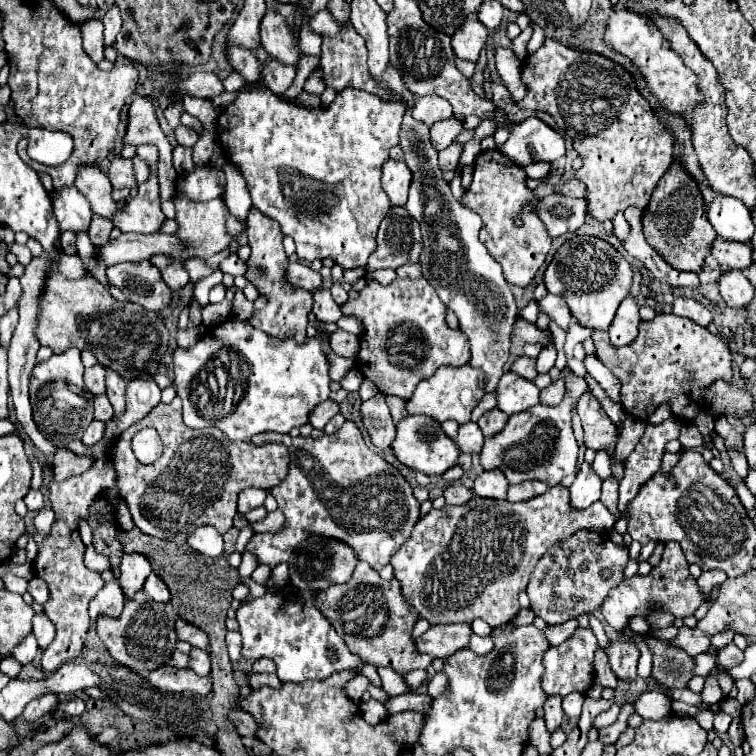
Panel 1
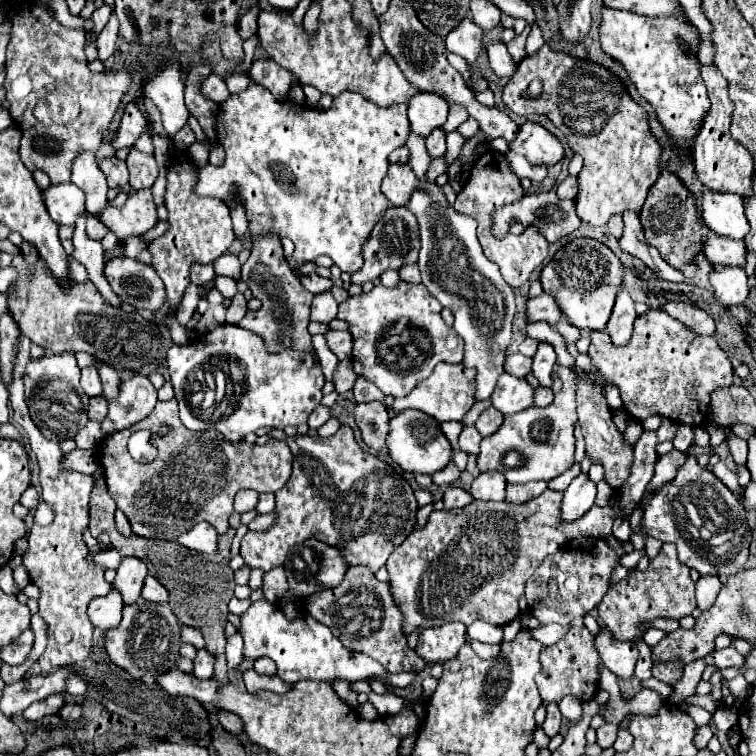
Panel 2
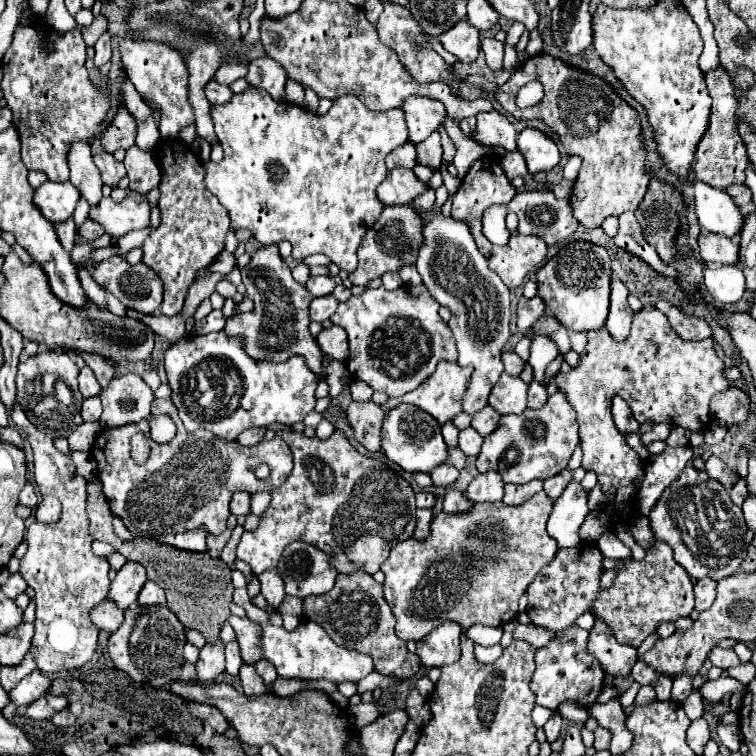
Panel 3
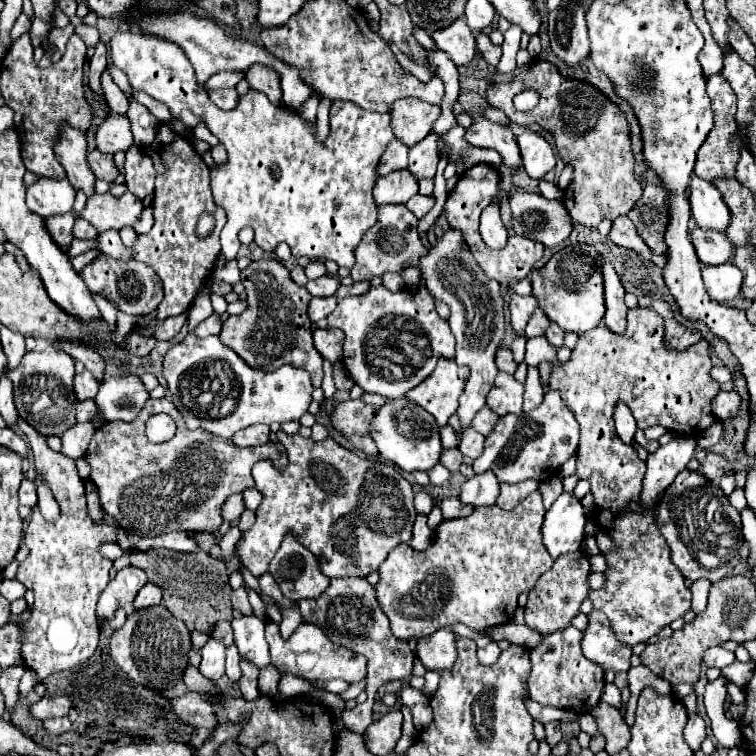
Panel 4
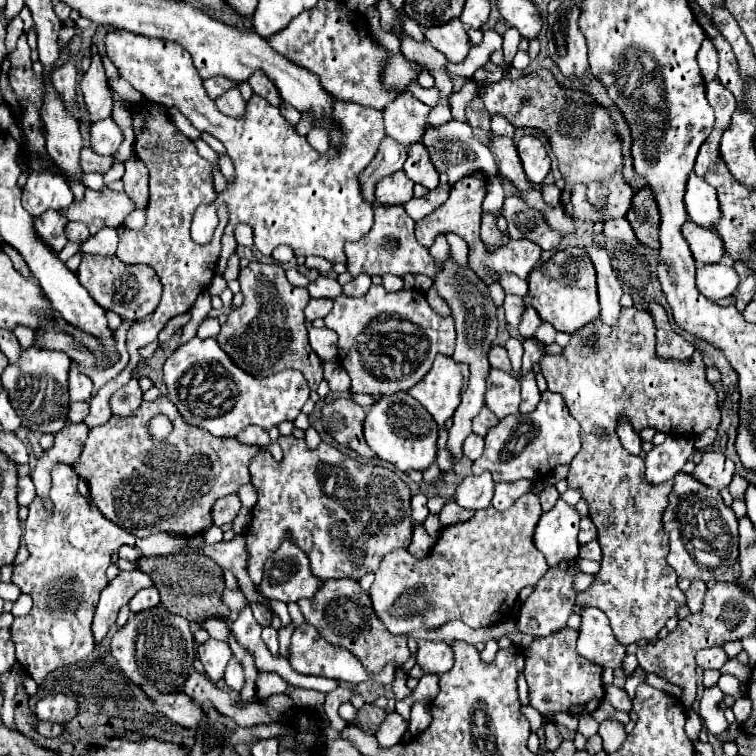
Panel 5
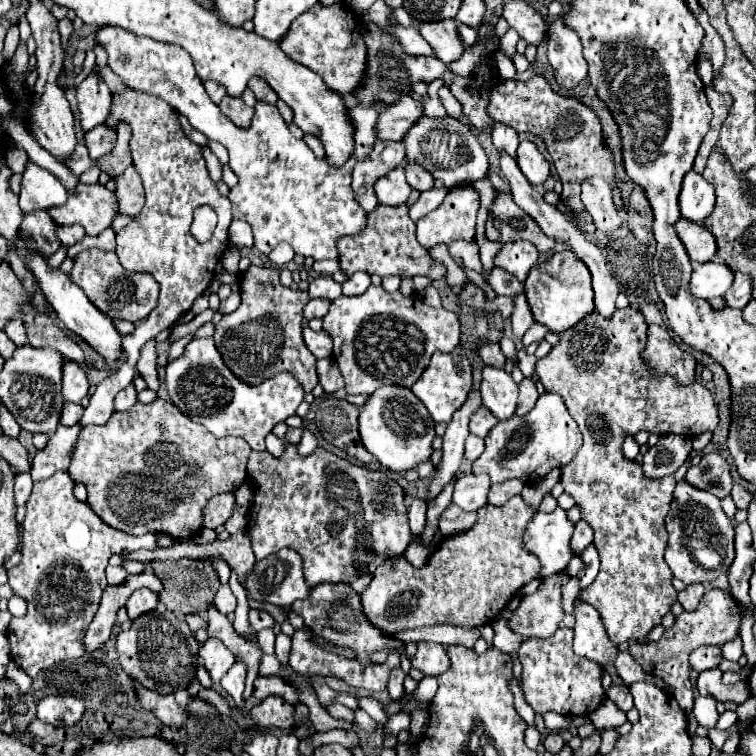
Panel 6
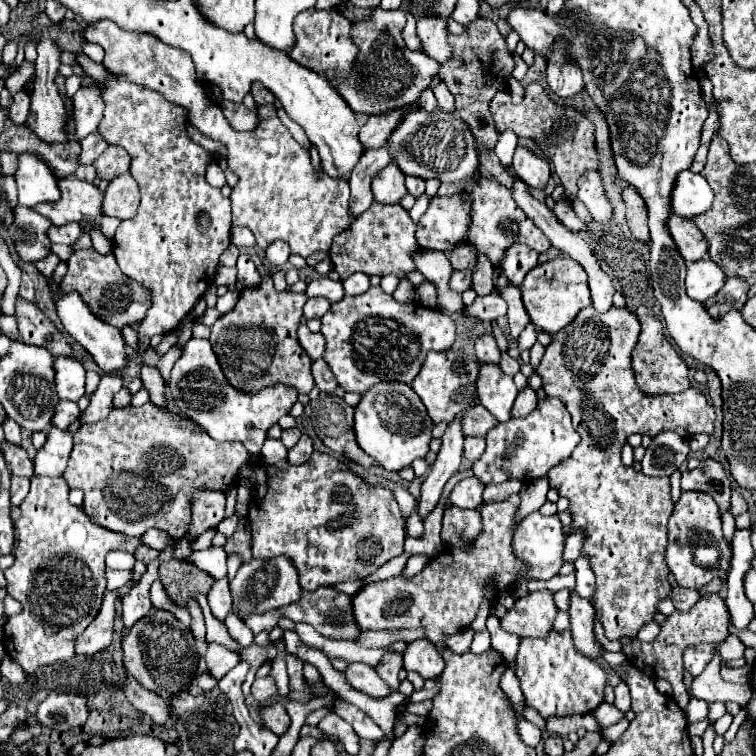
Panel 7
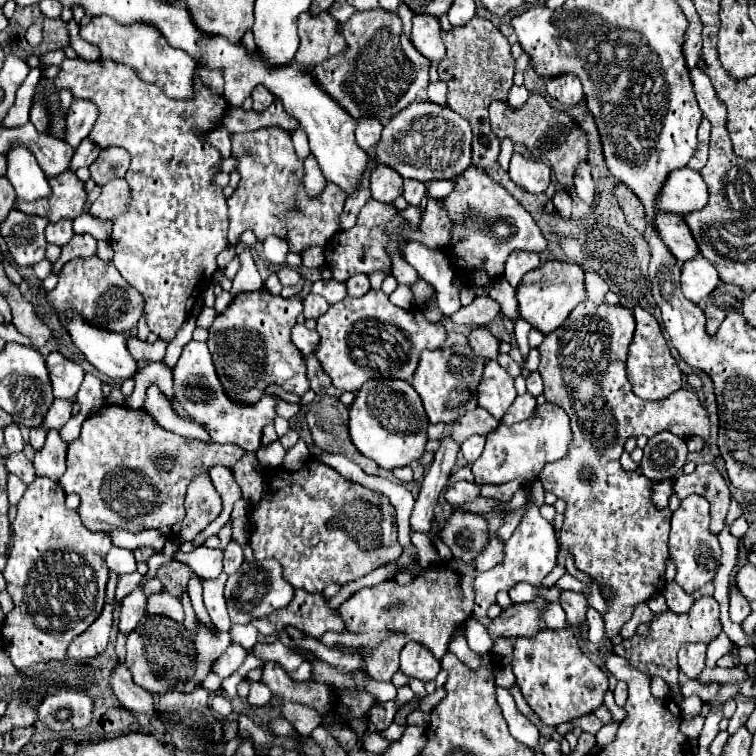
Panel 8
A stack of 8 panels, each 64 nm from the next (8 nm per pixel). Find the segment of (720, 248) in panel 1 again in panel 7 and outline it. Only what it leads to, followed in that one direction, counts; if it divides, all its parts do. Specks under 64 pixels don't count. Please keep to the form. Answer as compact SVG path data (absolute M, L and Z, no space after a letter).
M680 216L668 218L668 232L670 232L672 240L676 242L680 256L684 256L686 264L706 258L706 254L708 254L706 242L702 238L702 232L692 224L692 220L684 220Z

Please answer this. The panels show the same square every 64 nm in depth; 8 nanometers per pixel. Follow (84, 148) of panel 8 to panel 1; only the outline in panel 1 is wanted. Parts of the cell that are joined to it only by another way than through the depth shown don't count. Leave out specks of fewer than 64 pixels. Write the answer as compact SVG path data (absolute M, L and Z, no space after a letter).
M136 96L130 104L128 112L128 126L126 136L122 144L154 144L158 148L158 160L160 160L160 200L166 202L168 196L174 192L172 178L176 176L176 170L172 166L172 144L164 136L164 132L158 126L156 120L156 102L144 96Z

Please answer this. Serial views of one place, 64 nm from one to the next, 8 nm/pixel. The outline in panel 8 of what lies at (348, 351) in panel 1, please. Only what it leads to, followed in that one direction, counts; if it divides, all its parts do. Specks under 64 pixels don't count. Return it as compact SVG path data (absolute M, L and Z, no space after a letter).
M296 324L292 328L292 344L302 352L302 354L314 354L316 344L318 344L318 334L316 330L308 330L304 324Z

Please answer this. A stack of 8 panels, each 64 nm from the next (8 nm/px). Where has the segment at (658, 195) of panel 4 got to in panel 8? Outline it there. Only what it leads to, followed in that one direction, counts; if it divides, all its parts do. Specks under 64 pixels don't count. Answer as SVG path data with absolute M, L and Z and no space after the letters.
M616 184L614 186L614 196L622 208L622 212L626 214L628 224L632 224L640 234L644 234L646 230L646 214L644 214L644 206L640 204L640 200L634 196L632 190L628 190L624 184Z

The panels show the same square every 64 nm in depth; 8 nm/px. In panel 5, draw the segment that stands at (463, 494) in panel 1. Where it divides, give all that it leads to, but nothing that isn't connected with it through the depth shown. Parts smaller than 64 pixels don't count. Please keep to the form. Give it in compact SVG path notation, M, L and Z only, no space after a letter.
M448 500L448 504L440 512L440 526L442 528L448 528L452 524L460 524L464 520L470 520L472 516L474 516L472 510L464 510L454 500Z

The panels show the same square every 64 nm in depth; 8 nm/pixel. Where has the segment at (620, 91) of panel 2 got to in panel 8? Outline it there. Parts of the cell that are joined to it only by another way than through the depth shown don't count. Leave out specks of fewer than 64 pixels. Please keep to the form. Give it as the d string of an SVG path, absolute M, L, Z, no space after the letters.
M532 92L530 100L518 110L510 110L504 102L492 102L490 104L490 126L498 140L510 138L514 144L526 146L532 152L532 156L550 164L550 168L556 174L556 180L564 188L572 188L572 172L580 160L586 160L588 140L584 132L574 124L574 120L562 112L556 112L552 106L548 106L542 94Z

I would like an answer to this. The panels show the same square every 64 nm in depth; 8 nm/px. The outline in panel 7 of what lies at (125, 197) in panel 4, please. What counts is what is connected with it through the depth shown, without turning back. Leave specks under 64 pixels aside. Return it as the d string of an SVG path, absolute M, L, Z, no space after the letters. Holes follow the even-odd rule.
M74 174L72 176L64 176L58 180L58 188L60 188L60 200L56 200L56 204L38 204L36 210L38 214L46 216L54 226L62 226L62 224L68 224L68 222L80 222L80 220L98 220L102 218L102 198L104 198L104 192L100 192L96 186L92 186L90 182L84 182L84 180L78 180ZM92 230L90 236L92 236L92 242L94 242L96 252L104 255L112 251L112 243L102 236L98 230Z

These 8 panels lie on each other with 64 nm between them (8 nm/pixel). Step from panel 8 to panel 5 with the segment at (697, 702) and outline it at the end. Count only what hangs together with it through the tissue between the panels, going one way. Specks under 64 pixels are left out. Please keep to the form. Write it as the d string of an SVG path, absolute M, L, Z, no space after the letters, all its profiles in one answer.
M718 686L714 688L706 688L702 698L700 698L700 718L704 722L704 726L708 728L710 734L722 734L726 728L728 728L728 722L724 718L724 712L720 710L720 702L722 702L724 694Z

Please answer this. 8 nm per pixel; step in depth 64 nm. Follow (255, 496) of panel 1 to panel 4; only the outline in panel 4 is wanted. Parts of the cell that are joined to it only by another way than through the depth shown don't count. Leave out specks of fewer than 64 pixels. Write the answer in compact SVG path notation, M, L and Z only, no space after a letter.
M232 494L226 498L224 506L222 506L222 518L224 520L238 520L240 514L244 512L244 500L242 500L242 494Z

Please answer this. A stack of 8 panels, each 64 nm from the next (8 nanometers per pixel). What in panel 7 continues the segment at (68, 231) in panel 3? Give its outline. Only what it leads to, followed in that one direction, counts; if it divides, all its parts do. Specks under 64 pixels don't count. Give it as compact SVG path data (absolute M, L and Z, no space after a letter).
M14 208L14 220L8 226L8 238L14 244L16 254L24 262L38 262L50 254L50 240L48 240L48 222L44 216L30 208Z

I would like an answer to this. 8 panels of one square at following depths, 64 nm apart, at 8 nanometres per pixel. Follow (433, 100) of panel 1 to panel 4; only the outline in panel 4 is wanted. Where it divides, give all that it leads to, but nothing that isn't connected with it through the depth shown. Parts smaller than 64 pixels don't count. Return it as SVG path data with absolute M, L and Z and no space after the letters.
M416 98L396 100L396 104L392 104L390 108L392 132L396 132L396 138L406 146L414 146L430 134L438 114L438 106L426 104Z

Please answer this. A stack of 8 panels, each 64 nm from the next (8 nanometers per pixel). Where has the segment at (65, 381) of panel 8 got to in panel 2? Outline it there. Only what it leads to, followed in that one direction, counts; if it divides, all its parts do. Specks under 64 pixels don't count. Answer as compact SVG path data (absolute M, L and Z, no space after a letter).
M82 368L82 378L80 378L80 386L84 390L84 394L88 396L100 396L102 394L102 382L98 376L96 368Z

